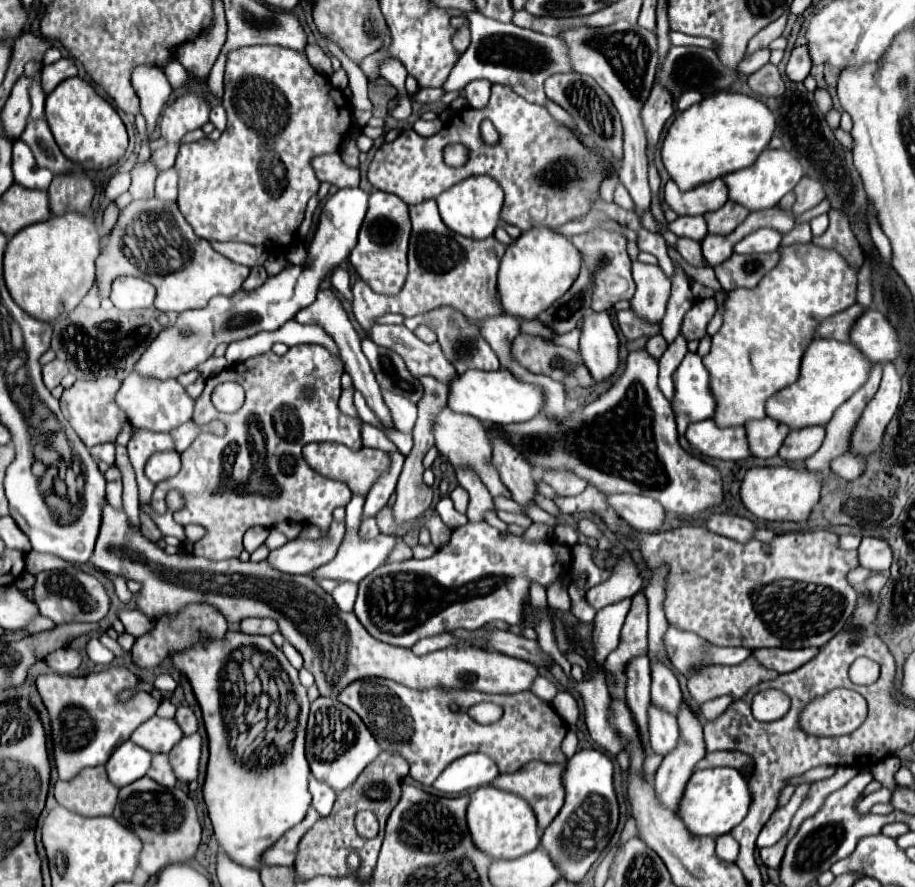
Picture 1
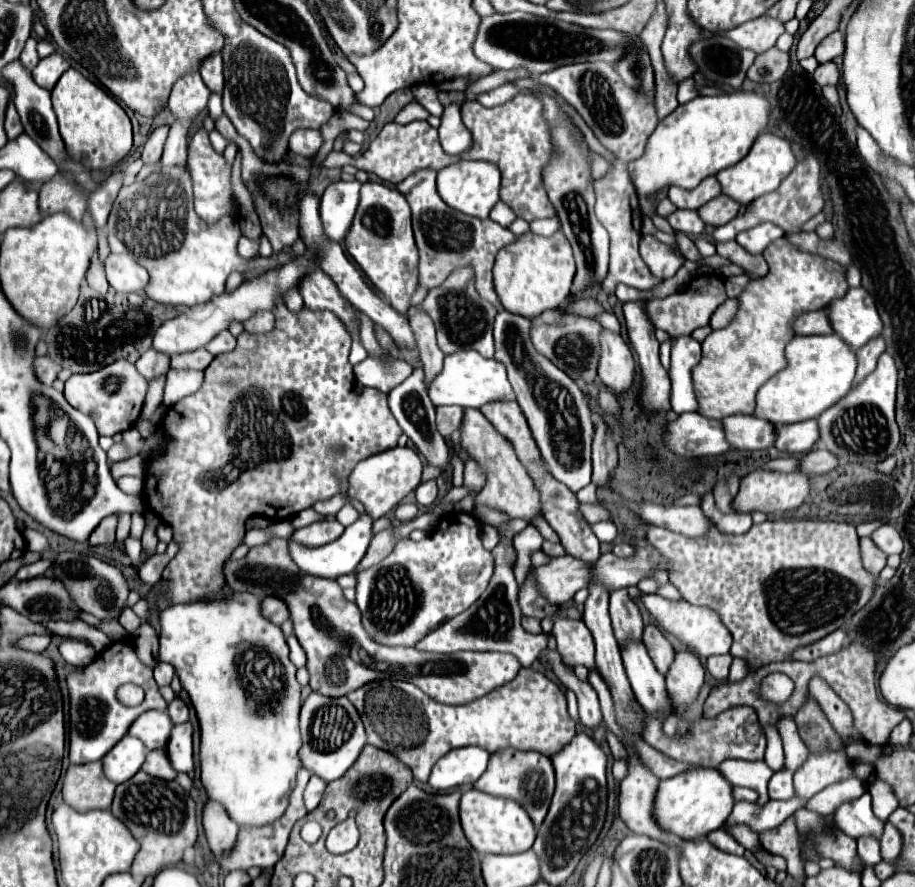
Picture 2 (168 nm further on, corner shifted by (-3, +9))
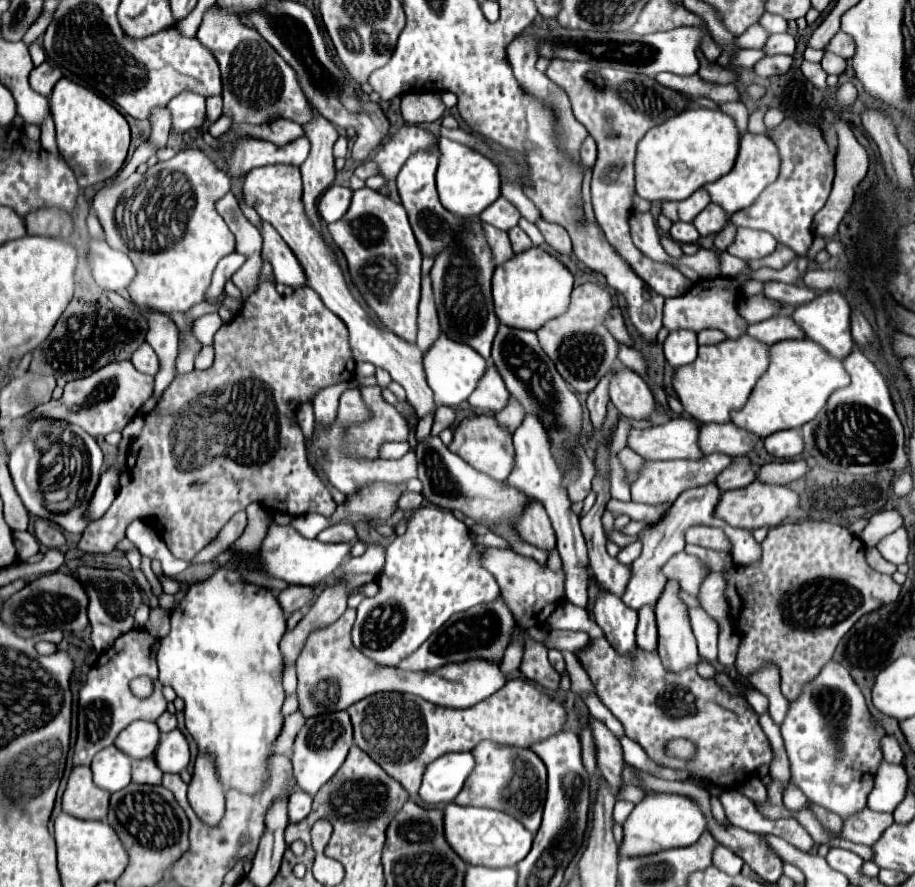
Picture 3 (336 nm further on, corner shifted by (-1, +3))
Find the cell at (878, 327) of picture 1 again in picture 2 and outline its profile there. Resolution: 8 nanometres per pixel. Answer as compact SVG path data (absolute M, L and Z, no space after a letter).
M862 287L848 289L842 299L832 301L826 309L832 319L834 333L854 351L882 333L884 325L876 311L876 303Z

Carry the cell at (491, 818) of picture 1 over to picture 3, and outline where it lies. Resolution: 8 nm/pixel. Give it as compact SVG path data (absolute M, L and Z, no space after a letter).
M448 803L444 807L444 833L448 845L466 861L466 865L514 867L532 847L532 833L508 813L494 809L460 807L456 803Z

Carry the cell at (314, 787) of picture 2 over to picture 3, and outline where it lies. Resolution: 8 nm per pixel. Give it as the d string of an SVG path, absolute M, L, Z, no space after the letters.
M294 791L290 795L290 801L288 801L288 817L290 817L290 823L302 821L310 813L310 805L312 805L312 797L308 793Z

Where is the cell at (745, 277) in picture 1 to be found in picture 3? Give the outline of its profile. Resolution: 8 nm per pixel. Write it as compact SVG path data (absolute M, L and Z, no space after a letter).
M728 221L726 227L724 227L724 229L716 235L716 239L714 239L716 249L718 249L718 251L726 251L728 245L734 241L734 235L736 235L736 225L734 225L732 221Z

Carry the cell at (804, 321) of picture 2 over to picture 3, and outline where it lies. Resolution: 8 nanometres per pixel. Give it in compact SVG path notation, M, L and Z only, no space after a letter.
M776 315L776 317L770 317L762 323L754 323L754 325L748 325L746 333L766 345L774 345L776 341L784 341L784 339L802 339L804 333L802 329L790 319L790 317L782 317L782 315Z

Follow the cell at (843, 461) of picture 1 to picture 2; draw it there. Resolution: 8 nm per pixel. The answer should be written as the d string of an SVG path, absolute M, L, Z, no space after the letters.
M816 449L806 455L800 455L800 471L802 473L830 473L836 469L838 459L828 449Z

